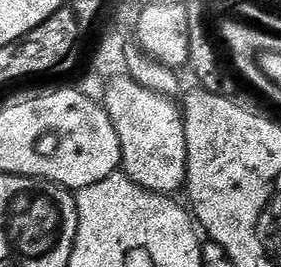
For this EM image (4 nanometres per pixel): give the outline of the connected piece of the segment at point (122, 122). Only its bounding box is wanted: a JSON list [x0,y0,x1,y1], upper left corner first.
[101,76,187,194]

